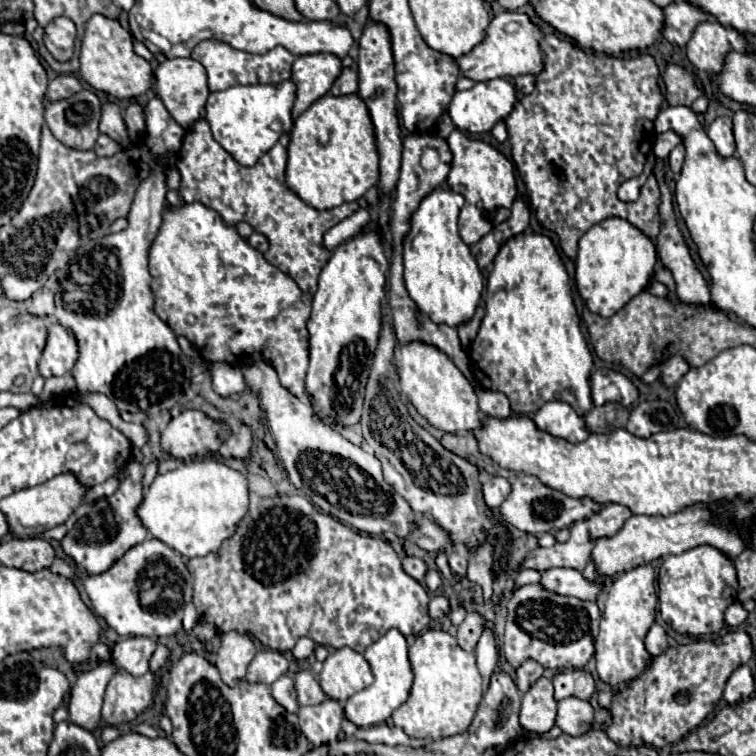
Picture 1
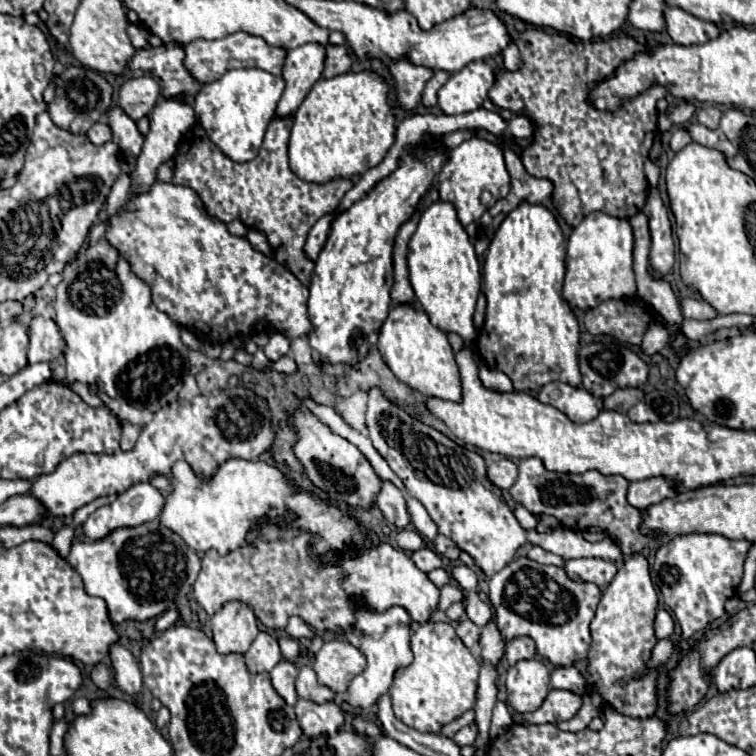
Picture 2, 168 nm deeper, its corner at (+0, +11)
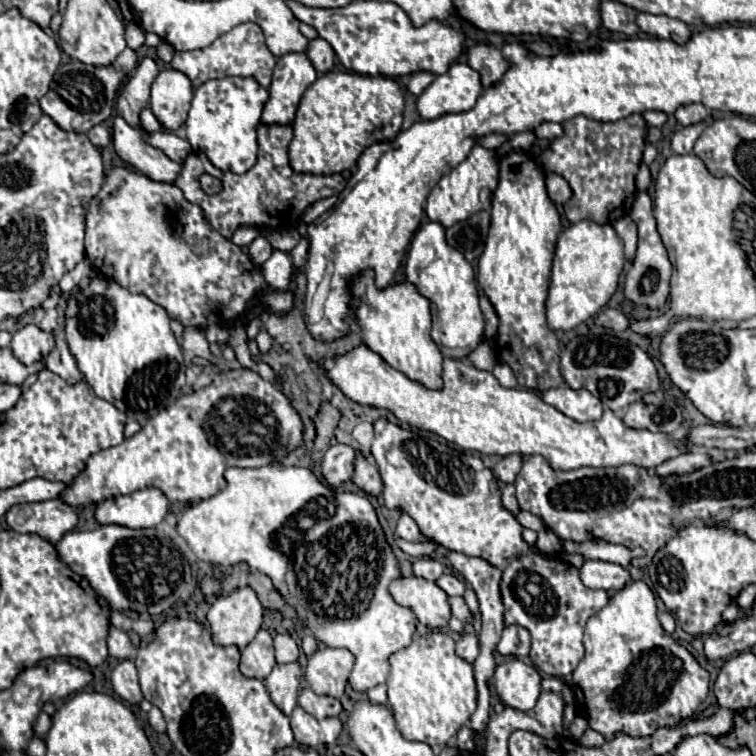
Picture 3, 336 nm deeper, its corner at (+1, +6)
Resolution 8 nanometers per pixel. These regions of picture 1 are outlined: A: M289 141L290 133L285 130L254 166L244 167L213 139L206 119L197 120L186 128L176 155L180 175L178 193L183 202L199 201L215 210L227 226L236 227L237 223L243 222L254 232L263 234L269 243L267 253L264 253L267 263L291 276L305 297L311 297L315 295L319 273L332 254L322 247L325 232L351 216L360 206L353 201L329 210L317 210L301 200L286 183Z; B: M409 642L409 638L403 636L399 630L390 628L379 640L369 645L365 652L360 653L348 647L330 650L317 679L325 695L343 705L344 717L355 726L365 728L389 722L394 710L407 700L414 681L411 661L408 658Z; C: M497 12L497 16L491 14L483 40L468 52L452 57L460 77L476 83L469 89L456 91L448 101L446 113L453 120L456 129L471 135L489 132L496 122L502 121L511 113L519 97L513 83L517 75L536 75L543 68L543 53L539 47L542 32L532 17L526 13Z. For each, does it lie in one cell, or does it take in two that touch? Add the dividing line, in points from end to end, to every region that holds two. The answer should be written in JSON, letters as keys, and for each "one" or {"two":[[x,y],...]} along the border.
{"A":"one","B":{"two":[[362,653],[370,667],[372,681],[369,685],[356,691],[343,705]]},"C":{"two":[[512,80],[504,77],[495,77],[476,82]]}}

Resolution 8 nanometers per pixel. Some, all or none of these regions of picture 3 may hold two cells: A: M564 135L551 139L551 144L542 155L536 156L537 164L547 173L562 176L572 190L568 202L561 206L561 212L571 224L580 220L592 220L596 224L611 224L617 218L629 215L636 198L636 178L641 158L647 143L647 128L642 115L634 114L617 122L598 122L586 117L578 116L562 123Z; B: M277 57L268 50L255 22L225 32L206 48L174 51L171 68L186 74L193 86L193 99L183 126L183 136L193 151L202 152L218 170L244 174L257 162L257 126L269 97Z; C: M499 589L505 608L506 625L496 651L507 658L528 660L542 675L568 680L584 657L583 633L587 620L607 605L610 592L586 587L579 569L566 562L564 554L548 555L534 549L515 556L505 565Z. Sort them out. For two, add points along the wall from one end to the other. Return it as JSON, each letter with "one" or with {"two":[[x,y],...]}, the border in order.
{"A":"one","B":{"two":[[193,89],[206,80],[229,75],[253,77],[268,89]]},"C":{"two":[[506,624],[522,625],[529,632],[530,647],[528,659]]}}

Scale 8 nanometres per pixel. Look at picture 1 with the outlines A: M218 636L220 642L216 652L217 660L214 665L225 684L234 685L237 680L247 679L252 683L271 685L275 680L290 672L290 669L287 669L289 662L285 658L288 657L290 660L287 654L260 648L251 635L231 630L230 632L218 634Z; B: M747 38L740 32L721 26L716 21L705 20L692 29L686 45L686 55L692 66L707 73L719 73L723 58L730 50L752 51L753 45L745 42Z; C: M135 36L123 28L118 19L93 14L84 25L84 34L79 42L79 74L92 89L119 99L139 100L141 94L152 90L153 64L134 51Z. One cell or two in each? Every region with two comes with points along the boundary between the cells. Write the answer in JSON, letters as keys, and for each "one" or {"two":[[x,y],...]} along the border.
{"A":{"two":[[259,647],[248,664],[245,672],[246,678]]},"B":"one","C":"one"}

